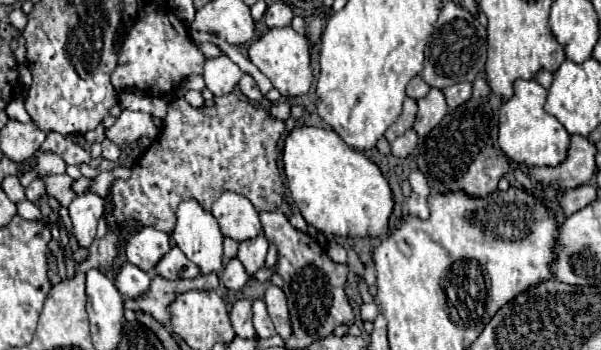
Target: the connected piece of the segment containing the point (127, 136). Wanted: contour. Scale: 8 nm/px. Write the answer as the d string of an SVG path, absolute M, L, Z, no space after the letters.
M124 111L118 119L116 125L110 127L106 131L106 137L112 139L118 147L126 147L130 143L134 143L140 137L150 137L154 139L158 135L158 127L152 119L150 113L132 113L132 111Z

